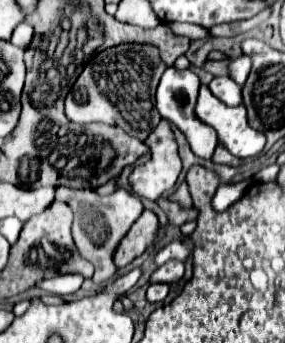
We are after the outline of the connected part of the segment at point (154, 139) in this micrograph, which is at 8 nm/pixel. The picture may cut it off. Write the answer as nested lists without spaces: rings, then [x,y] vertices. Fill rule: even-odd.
[[[161,119],[145,143],[151,149],[151,159],[135,167],[129,181],[139,197],[157,201],[165,191],[175,187],[181,173],[181,159],[177,155],[177,141],[171,131],[171,123]]]

